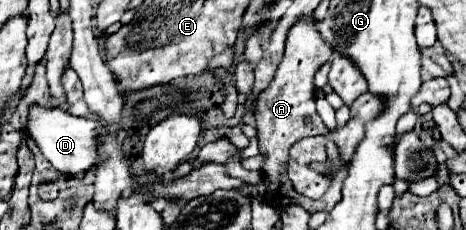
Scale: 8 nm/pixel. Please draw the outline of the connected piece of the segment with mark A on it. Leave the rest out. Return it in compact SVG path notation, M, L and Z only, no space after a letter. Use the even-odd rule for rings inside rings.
M303 17L299 19L287 33L285 41L285 55L281 65L277 67L275 79L269 83L267 89L263 89L257 97L255 103L255 119L257 119L257 131L259 131L259 151L267 155L267 161L263 165L263 175L267 181L267 191L271 201L269 205L283 207L283 205L305 205L305 209L313 211L331 211L337 201L341 199L341 185L347 177L347 163L341 161L339 153L327 153L329 155L329 165L333 173L333 183L327 189L327 193L319 201L305 201L303 195L299 195L291 179L287 177L287 157L289 157L289 147L307 137L307 135L331 135L331 129L321 121L321 117L315 111L315 83L313 77L319 71L323 63L327 63L333 55L333 47L329 47L321 33L317 31L317 21L313 17ZM311 117L311 123L305 123L303 119Z

